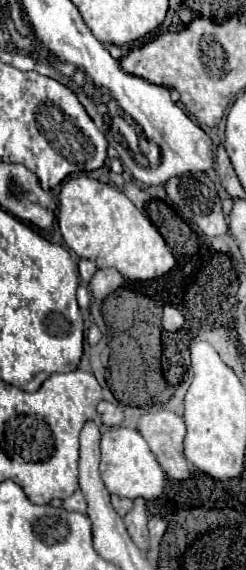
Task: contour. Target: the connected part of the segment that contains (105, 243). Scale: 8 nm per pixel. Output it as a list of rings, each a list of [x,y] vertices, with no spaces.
[[[74,175],[62,185],[58,195],[58,225],[64,243],[78,257],[94,261],[100,269],[114,267],[130,281],[158,279],[176,265],[170,247],[148,215],[138,211],[120,189],[86,175]]]

